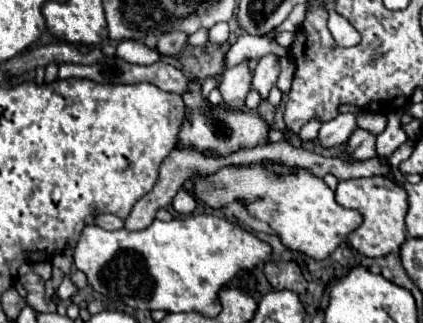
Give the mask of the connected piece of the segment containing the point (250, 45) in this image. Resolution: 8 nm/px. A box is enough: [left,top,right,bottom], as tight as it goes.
[225,34,287,68]

